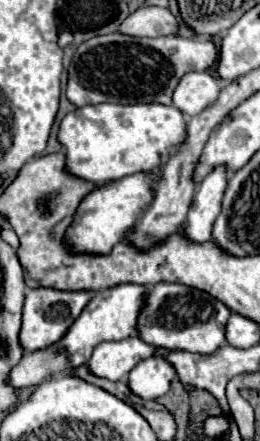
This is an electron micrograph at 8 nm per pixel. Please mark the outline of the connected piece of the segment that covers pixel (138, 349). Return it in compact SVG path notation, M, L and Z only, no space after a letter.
M127 338L117 342L101 342L89 360L91 372L107 380L125 380L129 372L145 358L153 356L155 348L141 338Z

